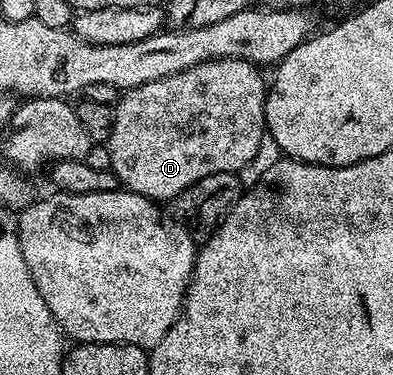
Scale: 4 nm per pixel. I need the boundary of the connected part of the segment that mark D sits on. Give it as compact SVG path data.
M209 59L200 65L192 65L192 69L184 69L180 73L172 73L168 77L162 77L160 81L148 81L139 87L131 87L119 98L114 107L114 125L110 134L110 170L114 172L127 191L135 191L144 197L155 201L174 201L178 195L184 193L189 186L196 185L198 181L216 173L241 172L242 168L256 157L256 149L260 149L260 141L267 138L266 129L266 92L267 80L262 80L262 75L255 64L246 59Z

